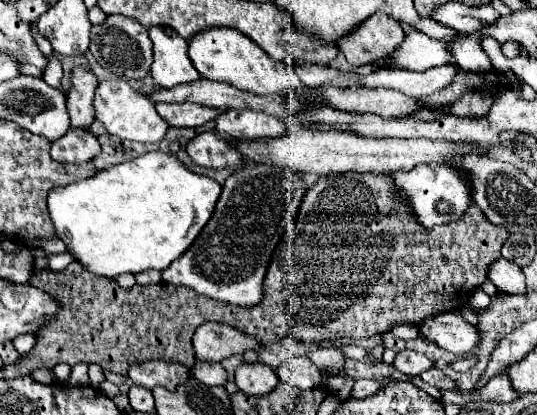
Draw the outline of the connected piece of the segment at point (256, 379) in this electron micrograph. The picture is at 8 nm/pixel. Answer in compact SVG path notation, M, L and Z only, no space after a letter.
M240 364L234 372L236 386L250 396L264 396L278 384L278 374L266 364Z

